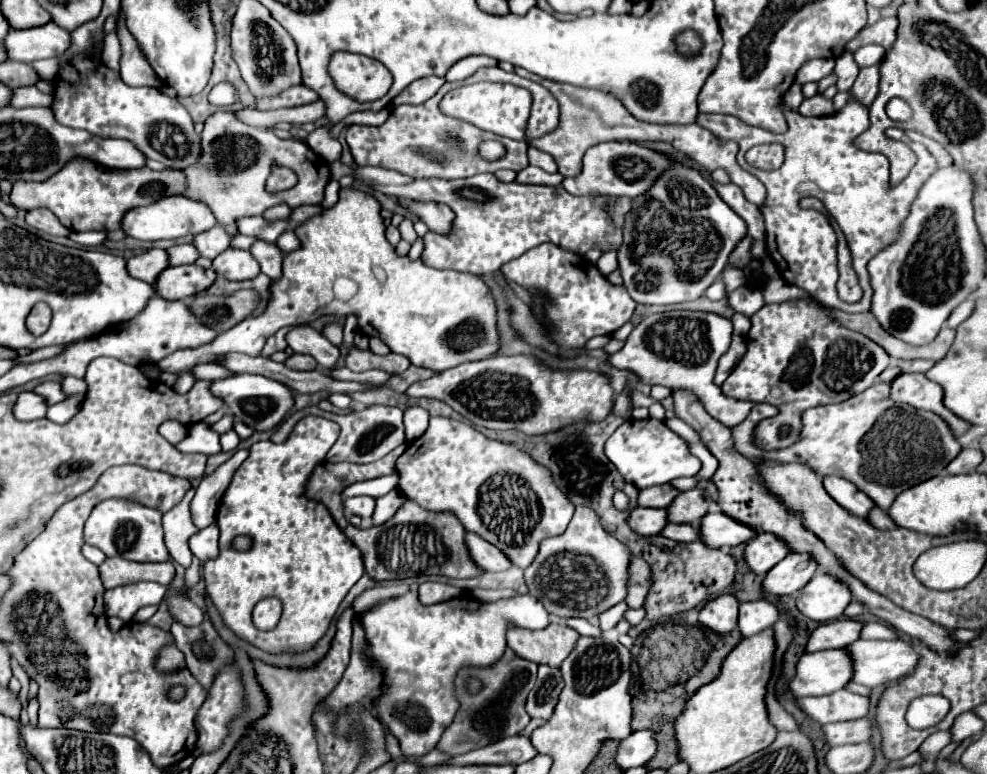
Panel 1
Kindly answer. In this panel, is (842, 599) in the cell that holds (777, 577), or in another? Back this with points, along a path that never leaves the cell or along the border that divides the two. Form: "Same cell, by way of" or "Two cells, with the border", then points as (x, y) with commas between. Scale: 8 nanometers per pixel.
Two cells, with the border (794, 596), (799, 589), (802, 589), (809, 583), (816, 570), (818, 570)

